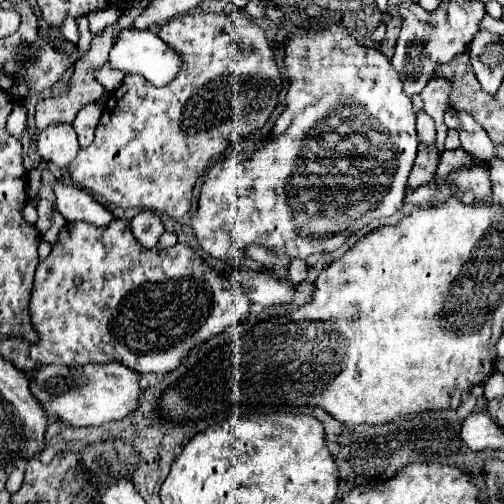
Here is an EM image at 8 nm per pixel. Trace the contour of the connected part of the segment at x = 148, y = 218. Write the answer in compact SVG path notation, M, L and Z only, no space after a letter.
M142 210L138 212L132 222L132 234L136 236L136 240L144 246L144 248L154 248L160 240L160 236L164 234L164 226L160 222L160 218L154 212Z

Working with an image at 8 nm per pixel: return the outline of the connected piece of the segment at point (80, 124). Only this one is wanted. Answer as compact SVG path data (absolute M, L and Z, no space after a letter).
M88 104L88 106L84 106L84 108L78 112L76 120L72 122L72 126L74 126L76 134L78 134L78 140L80 140L80 146L82 146L82 148L86 148L86 146L92 144L92 140L94 140L94 130L96 130L96 126L98 126L100 116L102 116L102 108L98 108L96 104Z

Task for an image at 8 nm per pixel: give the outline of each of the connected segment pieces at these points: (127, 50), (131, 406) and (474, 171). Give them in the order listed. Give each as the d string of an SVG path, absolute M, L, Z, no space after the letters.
M126 28L122 30L110 50L110 66L116 70L122 70L126 74L136 72L142 74L146 80L150 80L154 86L166 86L180 70L180 56L170 50L154 32L150 30L136 30L136 28Z
M120 362L86 364L80 368L66 368L64 364L40 366L32 374L30 390L38 402L44 404L44 412L52 420L60 420L66 426L102 426L112 420L130 416L140 402L144 388L140 386L140 374Z
M478 162L470 170L454 172L454 174L450 174L450 178L456 182L458 188L472 190L478 202L488 202L492 196L492 184L490 184L490 174L488 174L486 162Z

